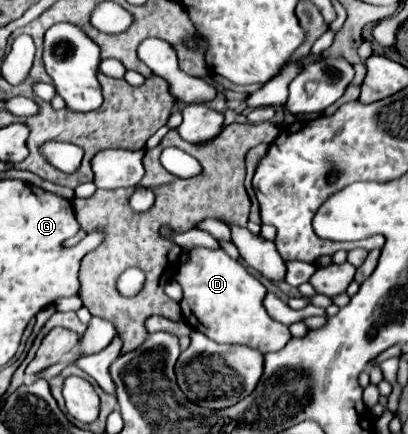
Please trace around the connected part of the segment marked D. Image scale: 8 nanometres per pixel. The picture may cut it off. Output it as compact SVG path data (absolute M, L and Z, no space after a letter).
M192 249L190 261L176 271L174 279L182 285L186 297L180 301L184 321L216 343L236 343L260 353L270 353L282 349L292 337L286 325L280 325L266 313L262 303L266 287L222 249Z

